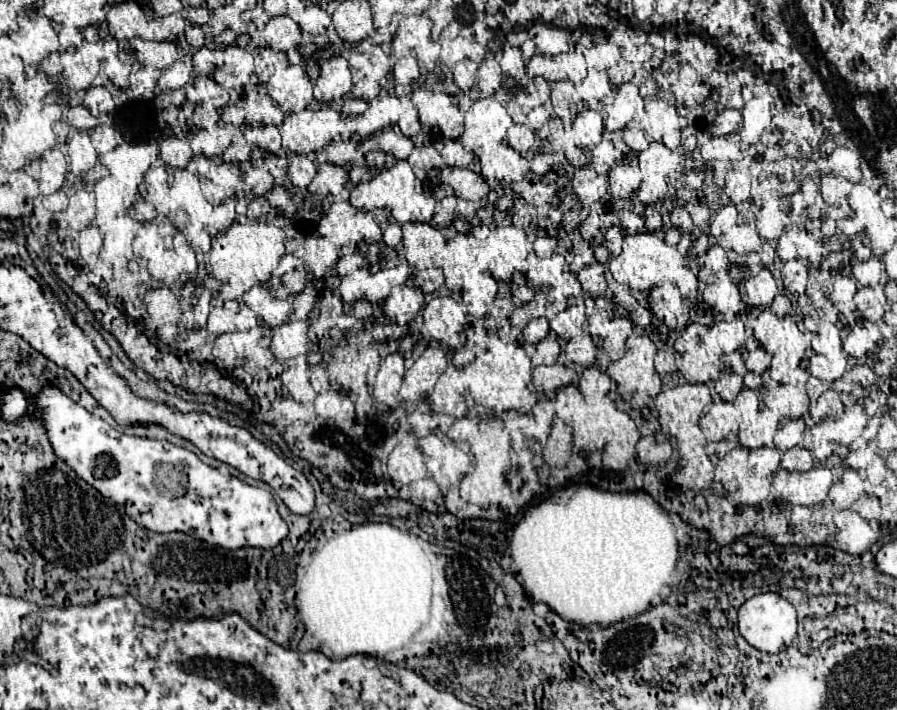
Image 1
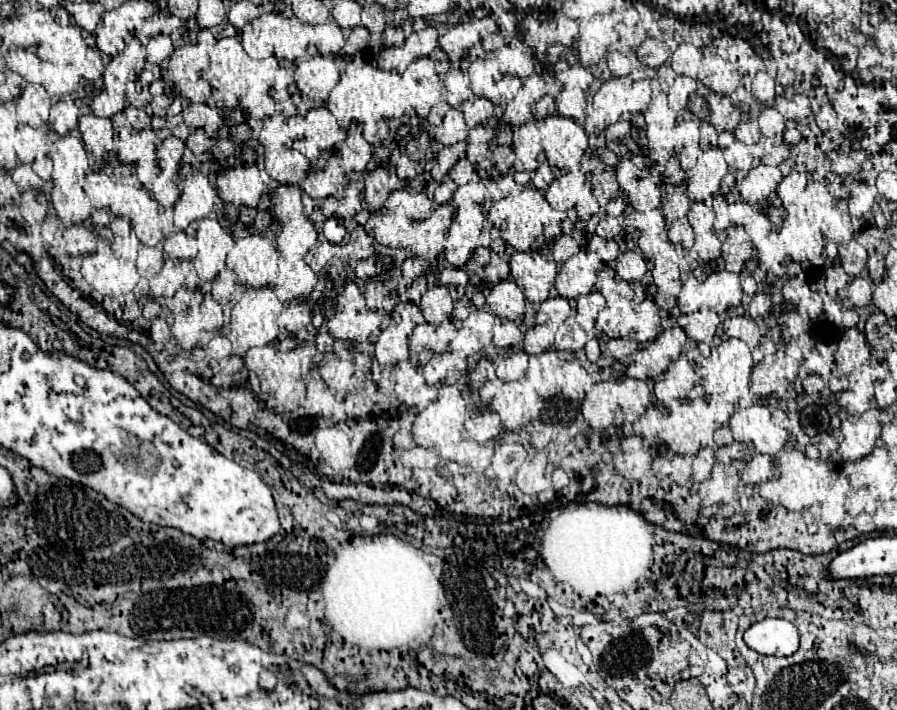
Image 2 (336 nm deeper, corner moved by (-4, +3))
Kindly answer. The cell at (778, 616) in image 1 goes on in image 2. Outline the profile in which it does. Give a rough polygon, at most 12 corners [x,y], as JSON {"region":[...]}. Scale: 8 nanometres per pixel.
{"region":[[765,618],[745,644],[765,656],[791,656],[799,632],[787,620]]}

